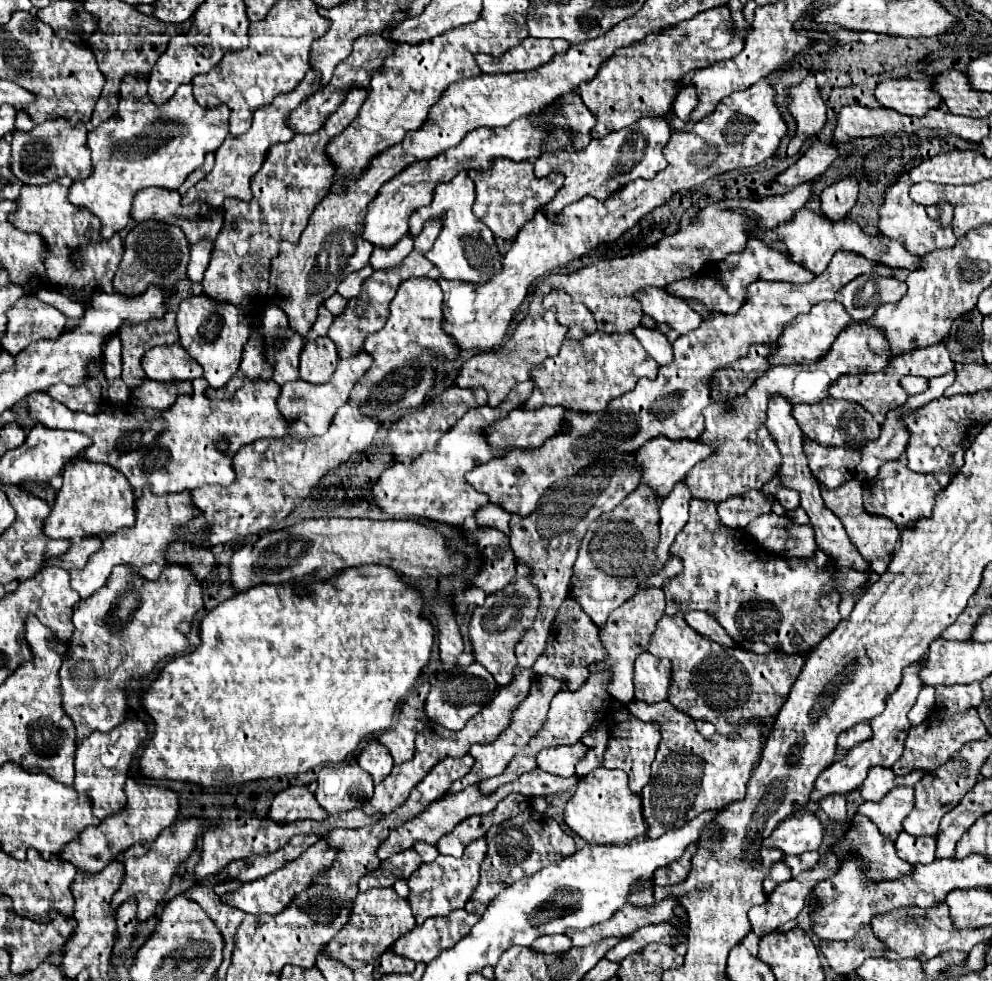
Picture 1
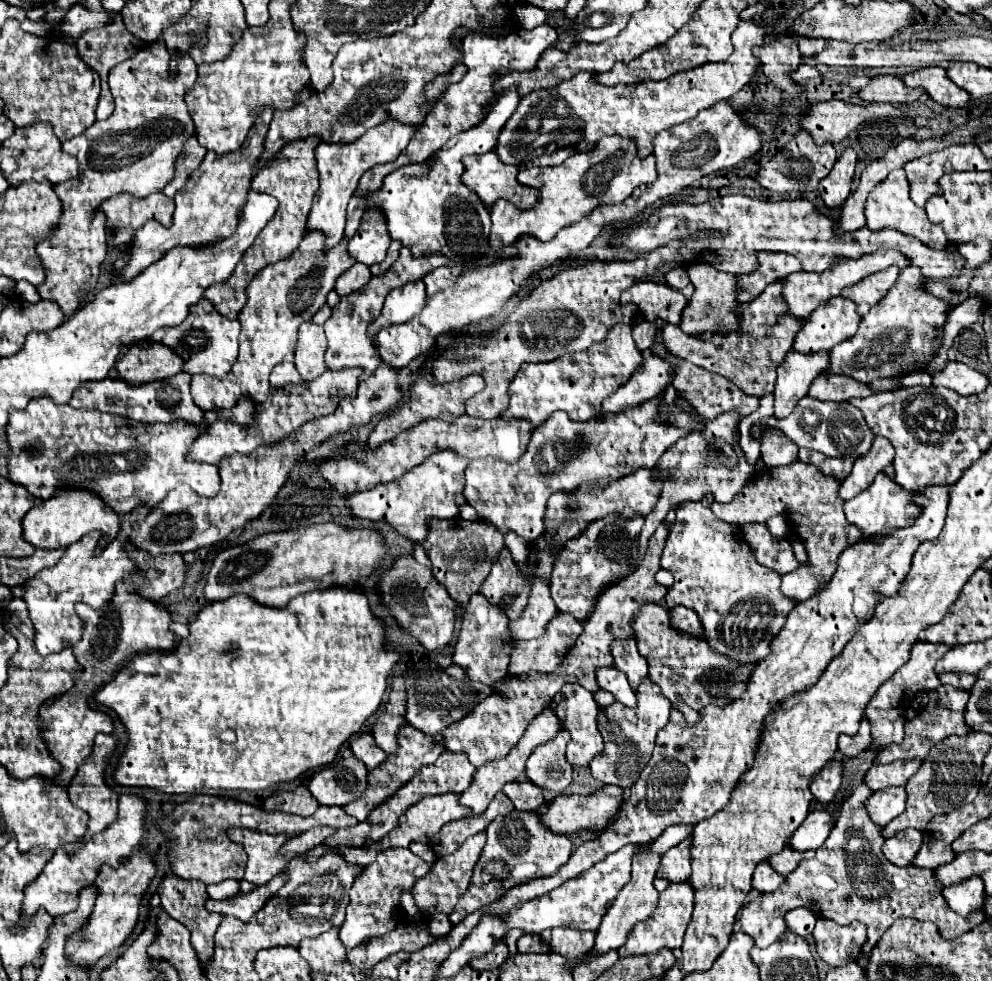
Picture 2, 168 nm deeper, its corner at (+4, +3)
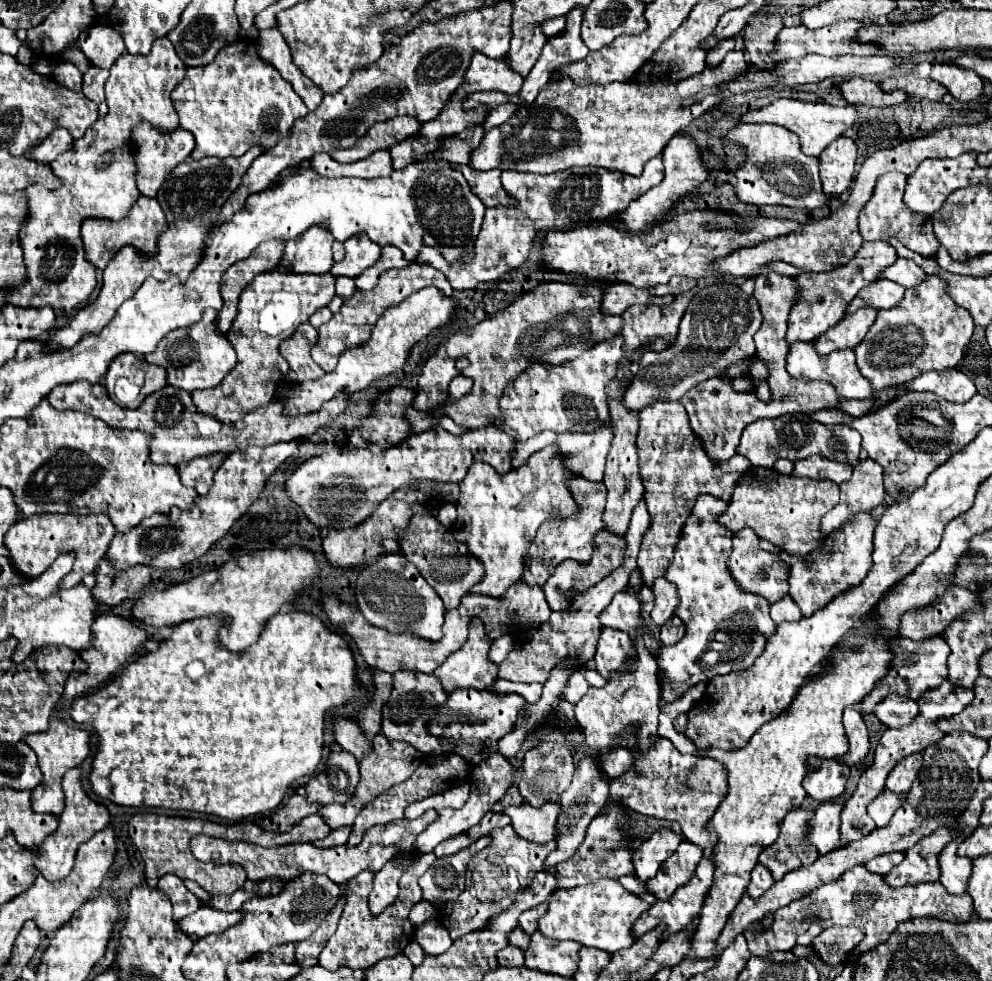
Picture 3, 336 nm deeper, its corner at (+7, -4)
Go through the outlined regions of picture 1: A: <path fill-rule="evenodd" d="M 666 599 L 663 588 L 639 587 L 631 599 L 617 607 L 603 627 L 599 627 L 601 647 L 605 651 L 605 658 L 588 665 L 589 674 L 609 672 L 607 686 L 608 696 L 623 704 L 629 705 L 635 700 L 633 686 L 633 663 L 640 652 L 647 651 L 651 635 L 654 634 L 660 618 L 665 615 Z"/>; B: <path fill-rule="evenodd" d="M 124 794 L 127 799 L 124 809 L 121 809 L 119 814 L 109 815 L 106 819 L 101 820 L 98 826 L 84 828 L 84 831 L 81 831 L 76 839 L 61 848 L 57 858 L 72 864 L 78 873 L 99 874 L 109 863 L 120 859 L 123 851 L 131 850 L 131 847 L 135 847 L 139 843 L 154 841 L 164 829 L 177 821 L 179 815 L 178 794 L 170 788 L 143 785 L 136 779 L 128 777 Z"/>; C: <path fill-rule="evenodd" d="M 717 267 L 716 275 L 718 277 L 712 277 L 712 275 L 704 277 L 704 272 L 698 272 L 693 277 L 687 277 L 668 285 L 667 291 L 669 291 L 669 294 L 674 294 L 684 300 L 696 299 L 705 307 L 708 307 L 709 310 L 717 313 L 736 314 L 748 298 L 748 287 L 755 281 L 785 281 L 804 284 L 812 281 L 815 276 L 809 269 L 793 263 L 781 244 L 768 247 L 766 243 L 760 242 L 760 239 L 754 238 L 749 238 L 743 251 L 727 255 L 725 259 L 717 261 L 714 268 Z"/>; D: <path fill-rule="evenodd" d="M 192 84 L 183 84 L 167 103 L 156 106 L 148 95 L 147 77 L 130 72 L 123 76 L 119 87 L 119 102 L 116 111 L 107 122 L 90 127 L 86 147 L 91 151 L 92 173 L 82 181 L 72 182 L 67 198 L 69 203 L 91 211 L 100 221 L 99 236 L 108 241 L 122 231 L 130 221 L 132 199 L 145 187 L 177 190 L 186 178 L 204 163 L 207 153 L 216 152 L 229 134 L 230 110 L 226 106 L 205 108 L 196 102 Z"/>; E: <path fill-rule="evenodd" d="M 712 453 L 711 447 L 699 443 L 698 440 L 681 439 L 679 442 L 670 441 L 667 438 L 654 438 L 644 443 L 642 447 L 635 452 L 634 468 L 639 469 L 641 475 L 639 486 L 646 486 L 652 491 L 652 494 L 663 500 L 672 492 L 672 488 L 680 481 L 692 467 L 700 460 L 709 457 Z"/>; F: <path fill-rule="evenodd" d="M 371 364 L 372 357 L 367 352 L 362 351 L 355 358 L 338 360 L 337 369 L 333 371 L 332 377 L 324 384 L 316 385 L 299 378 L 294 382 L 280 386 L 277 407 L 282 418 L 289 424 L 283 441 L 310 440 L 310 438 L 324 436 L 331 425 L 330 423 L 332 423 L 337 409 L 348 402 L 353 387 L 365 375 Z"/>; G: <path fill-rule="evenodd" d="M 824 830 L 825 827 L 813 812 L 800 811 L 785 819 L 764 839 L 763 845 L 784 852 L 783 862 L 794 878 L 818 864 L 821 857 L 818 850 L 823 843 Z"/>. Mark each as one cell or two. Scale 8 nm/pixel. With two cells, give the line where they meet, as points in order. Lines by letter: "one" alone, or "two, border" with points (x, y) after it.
A: one
B: one
C: one
D: one
E: one
F: one
G: two, border (817, 850), (807, 850), (799, 854), (785, 856)

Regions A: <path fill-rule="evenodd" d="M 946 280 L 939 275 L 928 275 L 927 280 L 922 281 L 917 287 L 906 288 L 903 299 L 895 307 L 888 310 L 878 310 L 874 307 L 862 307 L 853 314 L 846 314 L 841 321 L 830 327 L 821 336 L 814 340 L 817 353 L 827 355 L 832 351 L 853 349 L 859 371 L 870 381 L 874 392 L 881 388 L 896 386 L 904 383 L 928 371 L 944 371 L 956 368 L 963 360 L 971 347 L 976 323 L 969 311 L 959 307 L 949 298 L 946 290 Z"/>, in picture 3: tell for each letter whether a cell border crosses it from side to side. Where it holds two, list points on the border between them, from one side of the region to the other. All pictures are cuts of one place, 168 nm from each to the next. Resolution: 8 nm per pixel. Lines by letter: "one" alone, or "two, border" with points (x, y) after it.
A: two, border (878, 310), (876, 318), (868, 331), (853, 349)

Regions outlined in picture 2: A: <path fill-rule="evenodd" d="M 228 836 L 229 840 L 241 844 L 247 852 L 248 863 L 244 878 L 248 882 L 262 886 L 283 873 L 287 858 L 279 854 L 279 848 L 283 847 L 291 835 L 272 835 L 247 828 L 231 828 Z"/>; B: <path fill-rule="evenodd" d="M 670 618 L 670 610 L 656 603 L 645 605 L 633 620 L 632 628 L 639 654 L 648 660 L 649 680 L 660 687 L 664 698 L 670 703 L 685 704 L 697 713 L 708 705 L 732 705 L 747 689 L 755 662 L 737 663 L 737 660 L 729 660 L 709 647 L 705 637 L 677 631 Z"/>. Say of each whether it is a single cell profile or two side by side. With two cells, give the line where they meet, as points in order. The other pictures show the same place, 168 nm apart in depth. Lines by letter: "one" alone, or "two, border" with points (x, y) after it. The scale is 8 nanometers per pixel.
A: one
B: one

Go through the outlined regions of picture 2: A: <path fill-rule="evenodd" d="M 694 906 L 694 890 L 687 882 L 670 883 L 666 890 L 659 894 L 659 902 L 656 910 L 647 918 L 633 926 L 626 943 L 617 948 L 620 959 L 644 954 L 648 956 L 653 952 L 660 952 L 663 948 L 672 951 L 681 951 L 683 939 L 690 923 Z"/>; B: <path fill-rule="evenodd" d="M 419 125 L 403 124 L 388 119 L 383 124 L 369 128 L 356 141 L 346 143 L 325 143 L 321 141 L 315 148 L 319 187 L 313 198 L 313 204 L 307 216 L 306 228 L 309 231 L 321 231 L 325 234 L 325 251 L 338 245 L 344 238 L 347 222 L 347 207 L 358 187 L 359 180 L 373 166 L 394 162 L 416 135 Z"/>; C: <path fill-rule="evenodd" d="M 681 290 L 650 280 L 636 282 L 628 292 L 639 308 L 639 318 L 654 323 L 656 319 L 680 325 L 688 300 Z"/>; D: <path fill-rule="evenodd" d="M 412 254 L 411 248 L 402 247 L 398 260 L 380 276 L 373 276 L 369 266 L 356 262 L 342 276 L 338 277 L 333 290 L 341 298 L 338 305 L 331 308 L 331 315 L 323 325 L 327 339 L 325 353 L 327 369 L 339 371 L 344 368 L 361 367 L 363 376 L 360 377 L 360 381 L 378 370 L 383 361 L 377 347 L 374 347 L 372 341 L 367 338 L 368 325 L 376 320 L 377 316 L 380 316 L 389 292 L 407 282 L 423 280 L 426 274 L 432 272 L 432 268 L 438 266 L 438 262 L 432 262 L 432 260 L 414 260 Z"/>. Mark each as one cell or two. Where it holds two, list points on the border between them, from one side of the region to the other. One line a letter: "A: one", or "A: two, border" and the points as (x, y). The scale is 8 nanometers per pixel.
A: one
B: one
C: one
D: two, border (372, 275), (358, 290), (340, 296)

